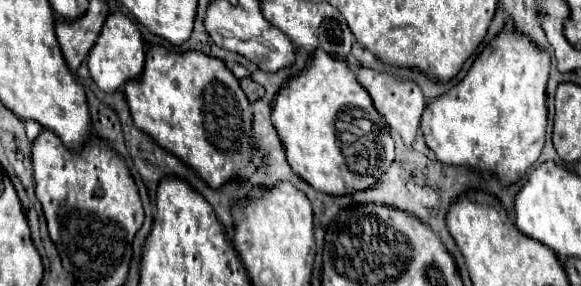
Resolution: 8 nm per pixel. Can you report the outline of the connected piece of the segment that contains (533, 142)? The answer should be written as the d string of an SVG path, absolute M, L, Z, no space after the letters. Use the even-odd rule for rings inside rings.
M507 26L485 46L457 86L427 104L421 118L425 144L443 164L491 172L501 186L517 182L539 158L545 144L547 76L549 54Z

